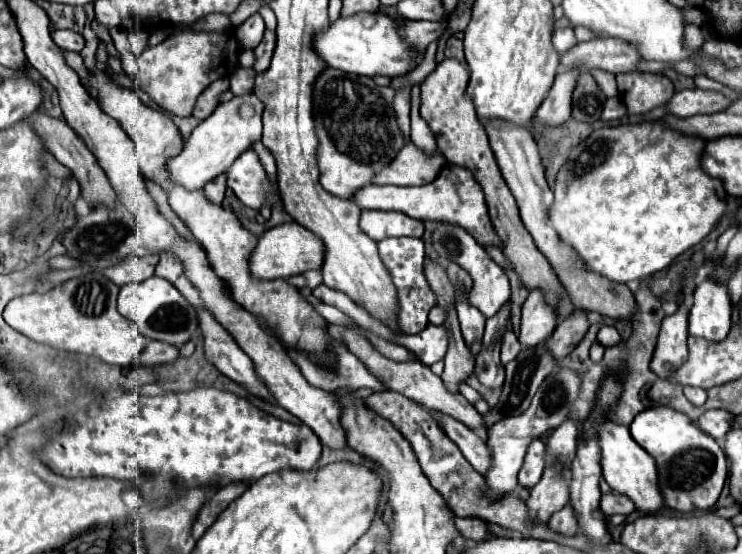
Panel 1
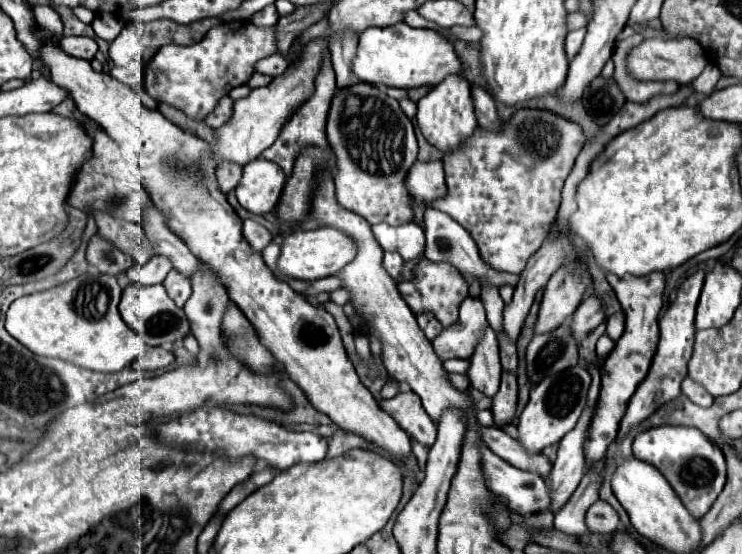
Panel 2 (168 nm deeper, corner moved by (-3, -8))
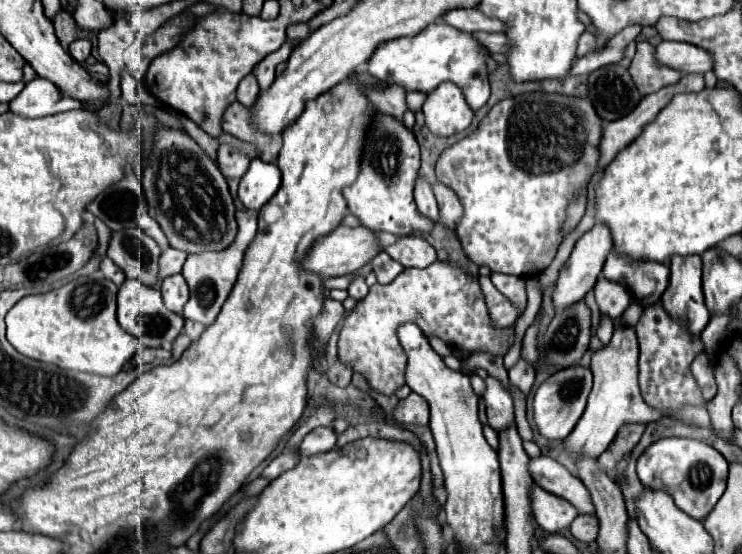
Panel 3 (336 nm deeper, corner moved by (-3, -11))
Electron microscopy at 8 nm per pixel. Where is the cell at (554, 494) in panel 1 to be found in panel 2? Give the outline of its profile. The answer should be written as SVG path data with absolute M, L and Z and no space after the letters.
M595 407L585 409L579 417L573 431L569 431L559 441L557 459L553 463L553 471L549 475L549 489L553 499L553 513L559 511L577 489L581 477L587 471L587 461L583 461L583 441L587 441L587 427L591 425Z

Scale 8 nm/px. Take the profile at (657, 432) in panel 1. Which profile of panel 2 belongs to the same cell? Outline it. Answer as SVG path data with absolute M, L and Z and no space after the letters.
M653 427L649 431L643 431L633 441L633 455L639 461L645 461L653 465L673 487L673 491L679 495L683 505L689 509L689 513L697 519L701 519L725 485L725 457L717 443L707 439L699 429L695 427Z

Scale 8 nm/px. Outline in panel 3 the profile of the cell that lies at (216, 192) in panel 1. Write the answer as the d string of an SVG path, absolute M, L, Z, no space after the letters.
M219 148L217 152L217 164L221 174L231 180L231 178L241 178L247 168L249 168L249 160L247 156L243 156L241 152L235 152L235 148Z

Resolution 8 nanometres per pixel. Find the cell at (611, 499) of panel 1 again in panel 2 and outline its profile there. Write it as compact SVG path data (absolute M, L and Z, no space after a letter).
M597 501L589 507L587 515L585 515L585 525L591 533L597 533L597 535L609 535L617 529L619 525L619 515L617 511L605 503L605 501Z

